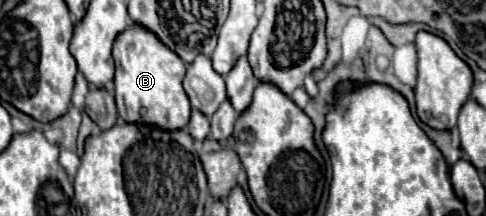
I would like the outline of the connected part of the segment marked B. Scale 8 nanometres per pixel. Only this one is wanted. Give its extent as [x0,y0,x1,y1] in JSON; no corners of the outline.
[113,25,191,131]

